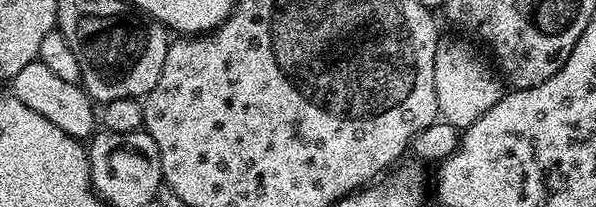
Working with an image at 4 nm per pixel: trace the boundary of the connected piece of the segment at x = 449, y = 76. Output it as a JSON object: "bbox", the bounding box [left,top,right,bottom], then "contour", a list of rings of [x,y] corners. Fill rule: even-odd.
{"bbox":[435,42,504,128],"contour":[[[455,42],[452,46],[440,44],[435,57],[435,91],[442,121],[452,122],[457,128],[472,126],[482,114],[493,108],[493,104],[497,104],[497,100],[503,98],[504,83],[492,63],[488,62],[478,58],[463,42]]]}

